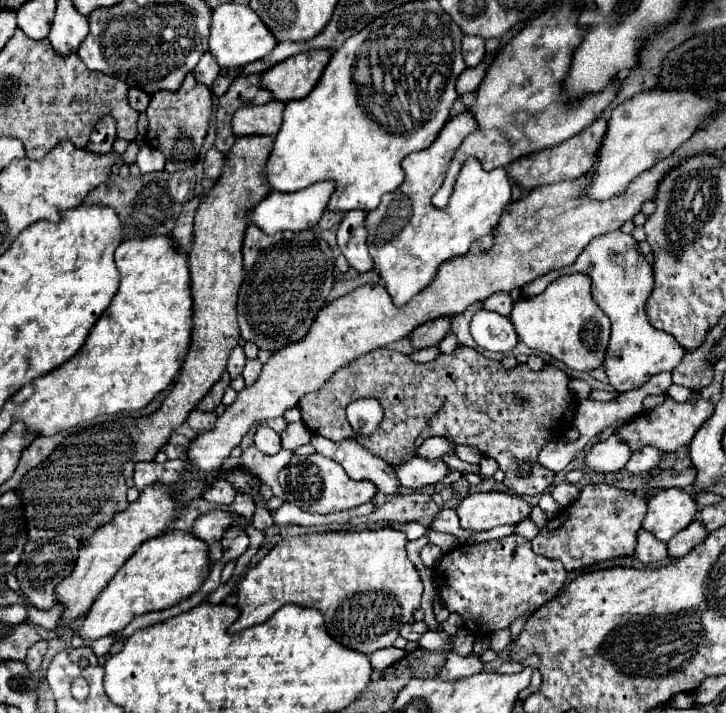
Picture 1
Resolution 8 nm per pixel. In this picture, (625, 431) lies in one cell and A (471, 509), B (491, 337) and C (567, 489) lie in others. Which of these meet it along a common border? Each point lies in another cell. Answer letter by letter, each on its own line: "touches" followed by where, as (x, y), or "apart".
A: apart
B: apart
C: apart

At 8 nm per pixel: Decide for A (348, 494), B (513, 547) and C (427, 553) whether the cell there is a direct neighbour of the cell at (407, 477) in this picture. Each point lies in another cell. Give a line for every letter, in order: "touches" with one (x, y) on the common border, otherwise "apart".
A: apart
B: apart
C: apart

